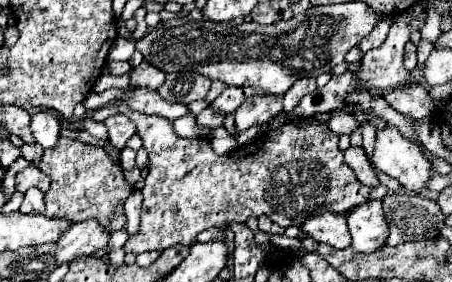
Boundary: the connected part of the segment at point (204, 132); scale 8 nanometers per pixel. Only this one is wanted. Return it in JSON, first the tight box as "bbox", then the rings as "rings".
{"bbox":[174,113,210,137],"rings":[[[192,113],[176,119],[174,121],[174,131],[180,137],[208,137],[210,135],[210,129],[208,127],[198,127],[196,117]]]}

